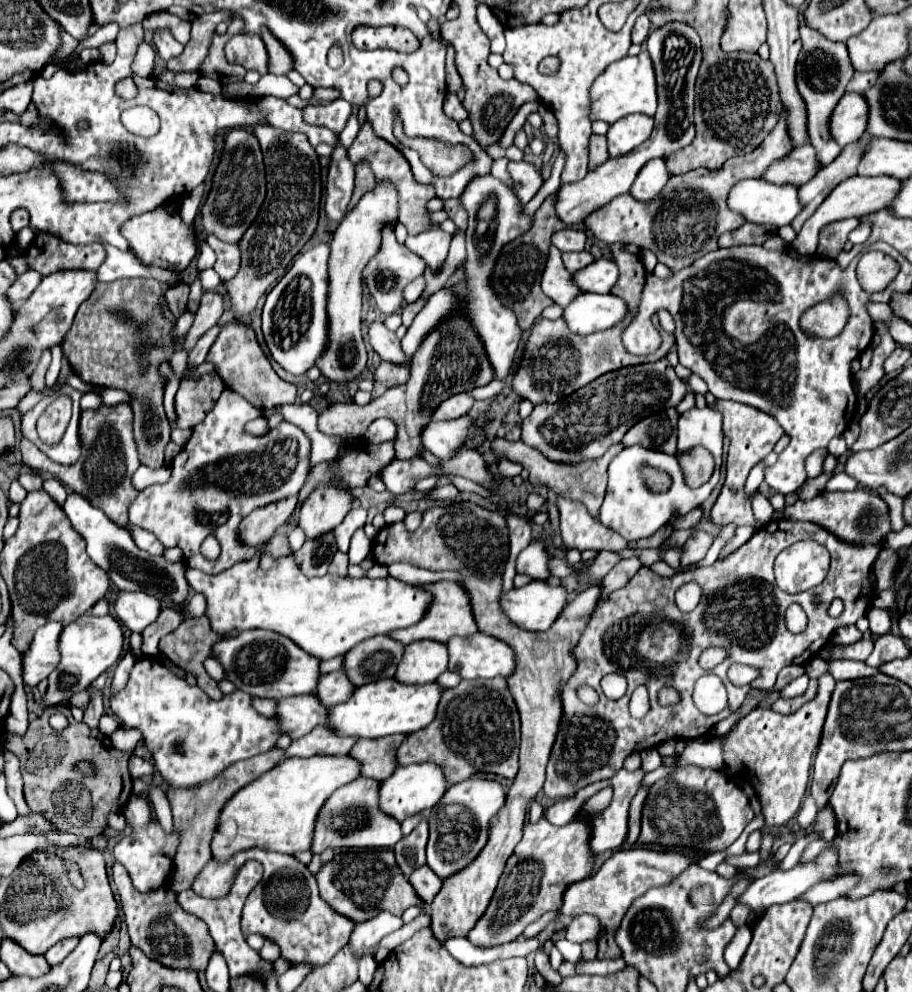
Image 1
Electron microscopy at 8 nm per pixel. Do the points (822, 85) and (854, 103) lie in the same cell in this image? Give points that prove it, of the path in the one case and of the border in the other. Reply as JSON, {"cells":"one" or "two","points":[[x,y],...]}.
{"cells":"two","points":[[843,149],[830,136],[827,123],[830,121],[831,111],[834,110],[845,92]]}

